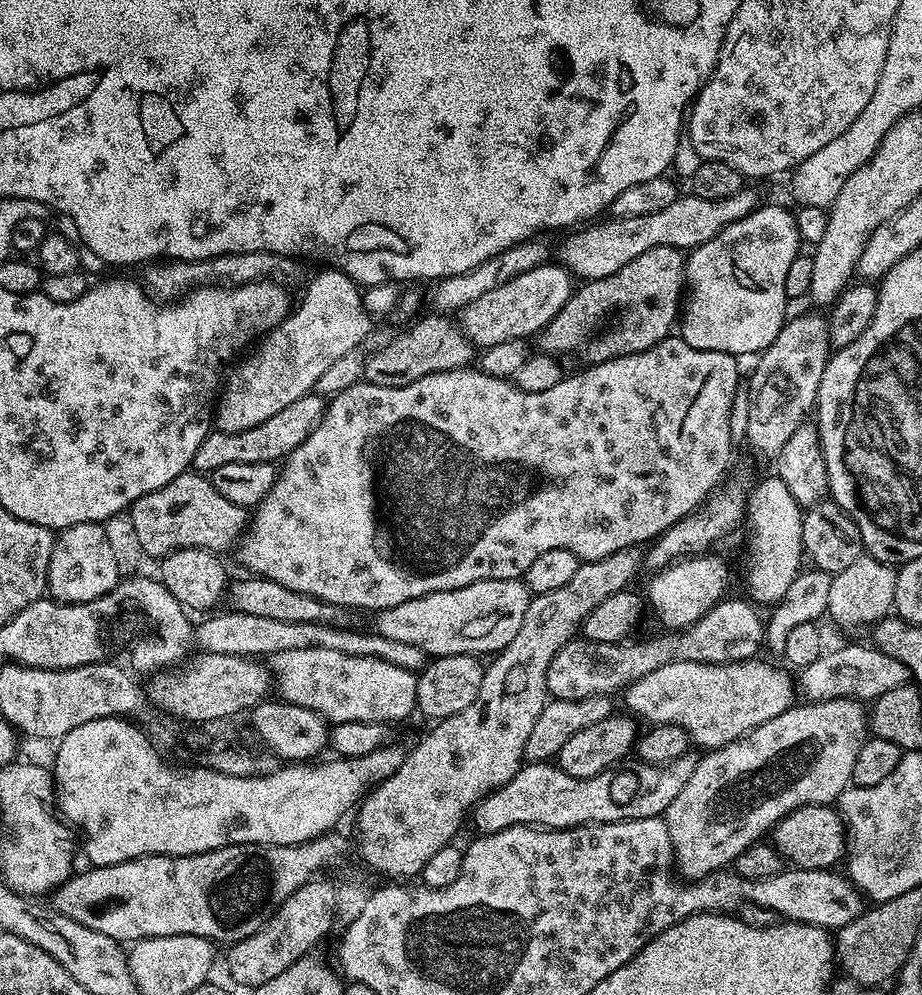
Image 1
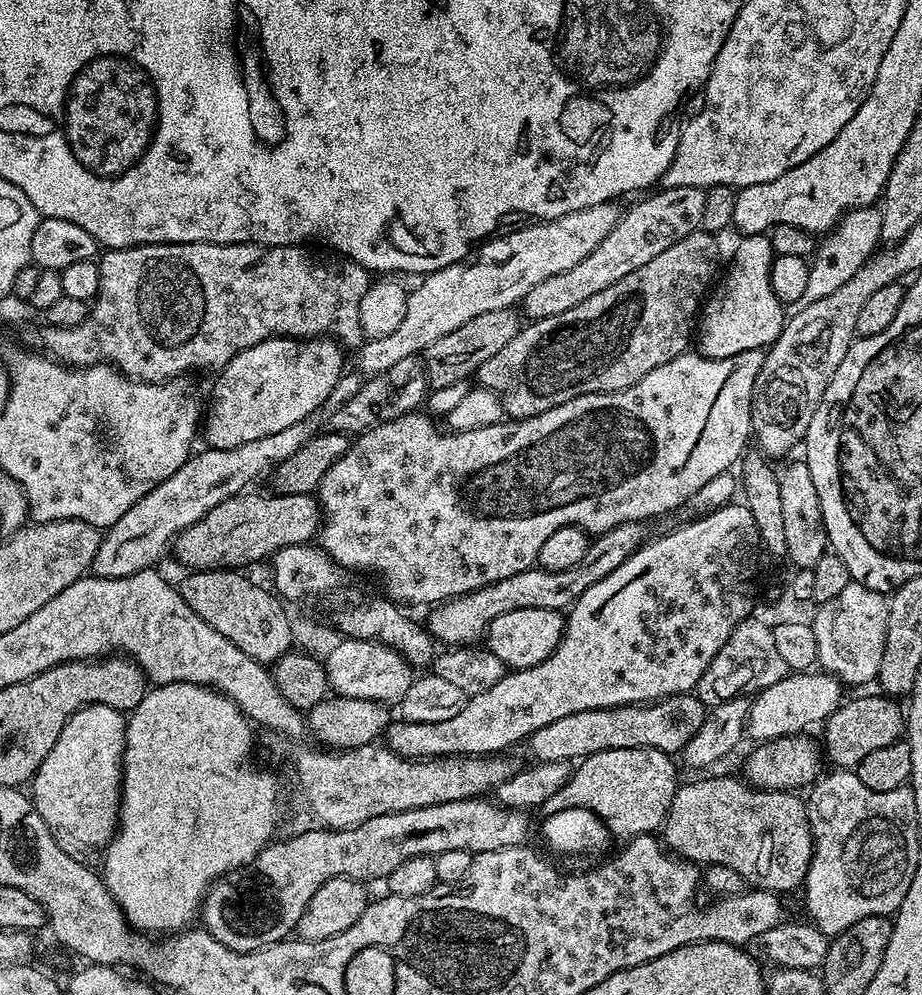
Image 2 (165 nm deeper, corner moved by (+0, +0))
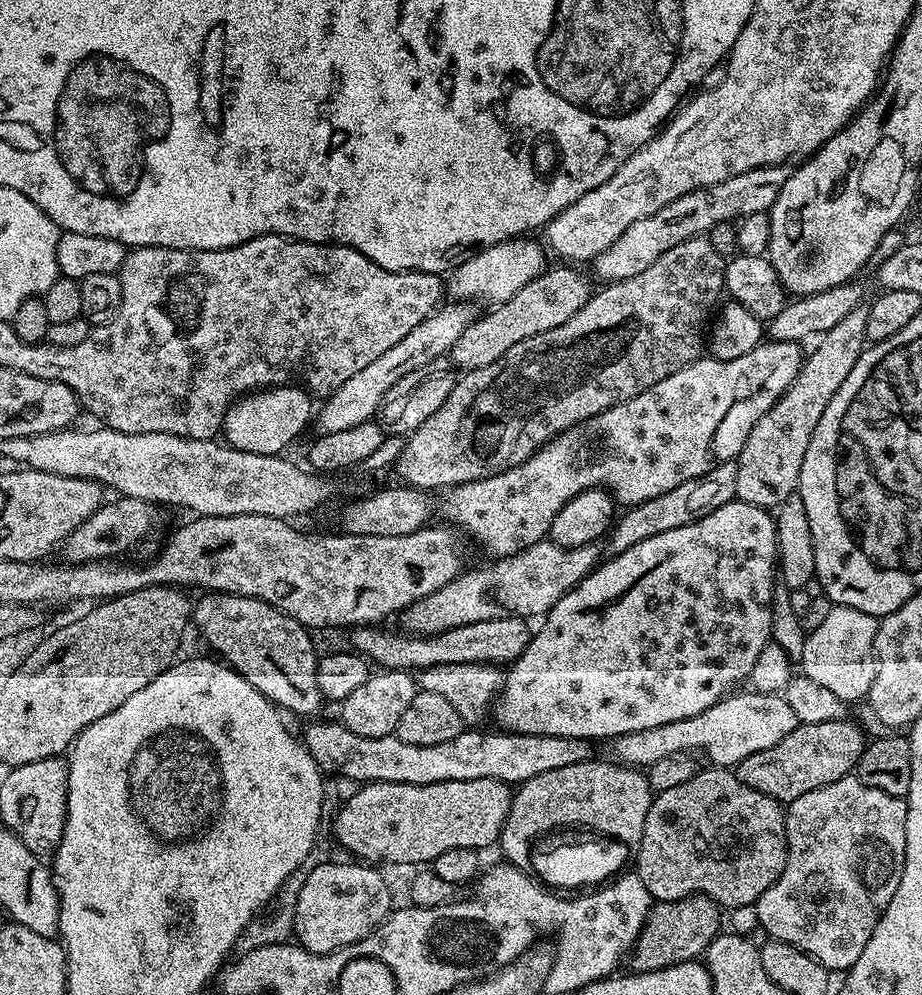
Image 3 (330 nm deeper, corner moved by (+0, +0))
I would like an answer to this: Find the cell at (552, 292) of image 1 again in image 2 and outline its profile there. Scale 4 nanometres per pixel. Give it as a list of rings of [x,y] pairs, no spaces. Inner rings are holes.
[[[678,186],[677,188],[661,187],[659,191],[653,191],[648,194],[653,194],[653,196],[638,201],[629,212],[625,211],[621,215],[620,221],[614,226],[614,230],[610,230],[610,234],[606,234],[606,238],[602,238],[602,242],[598,246],[594,246],[594,250],[590,250],[590,254],[586,254],[586,258],[582,258],[582,262],[578,262],[578,266],[570,266],[570,270],[562,270],[562,274],[554,274],[550,278],[546,278],[546,282],[538,282],[538,286],[534,286],[534,290],[530,290],[530,294],[524,296],[523,315],[529,321],[533,321],[566,314],[566,310],[574,310],[574,306],[578,306],[578,302],[586,302],[586,298],[598,294],[598,290],[606,290],[606,286],[614,286],[614,282],[618,282],[618,278],[626,278],[626,274],[634,274],[634,270],[638,270],[638,266],[646,266],[646,262],[650,262],[655,256],[662,254],[662,250],[674,246],[674,242],[682,242],[682,238],[686,238],[686,234],[695,232],[701,227],[700,219],[702,218],[705,189]]]

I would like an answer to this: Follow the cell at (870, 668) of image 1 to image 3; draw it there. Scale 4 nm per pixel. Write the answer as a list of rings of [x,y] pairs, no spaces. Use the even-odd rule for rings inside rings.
[[[751,690],[739,692],[725,696],[714,706],[702,710],[702,714],[694,714],[694,718],[682,718],[678,722],[670,722],[666,726],[654,726],[650,730],[638,730],[637,732],[631,732],[629,736],[620,736],[613,739],[610,744],[610,747],[612,747],[611,759],[615,763],[625,764],[628,768],[647,770],[651,764],[658,762],[658,758],[705,752],[712,759],[709,761],[713,765],[735,766],[742,763],[746,758],[750,758],[750,754],[770,750],[770,746],[782,742],[782,738],[786,738],[786,734],[790,734],[790,730],[796,728],[798,721],[794,710],[787,704],[783,695],[774,692],[753,692]]]

